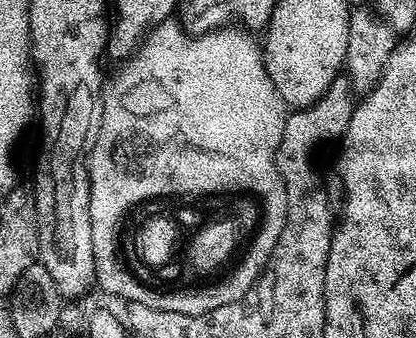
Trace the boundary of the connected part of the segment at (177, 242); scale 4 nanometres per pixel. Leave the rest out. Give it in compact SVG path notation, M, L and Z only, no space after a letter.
M250 188L207 189L202 190L202 193L203 203L201 205L197 205L197 192L184 192L184 190L180 190L179 195L177 195L177 192L168 192L167 195L159 195L159 192L153 193L151 197L145 196L139 198L137 201L134 200L124 209L125 225L118 225L117 227L115 249L121 249L121 252L125 253L125 261L129 265L129 269L133 269L131 277L135 277L141 283L140 289L145 289L147 293L155 293L157 296L178 296L180 293L195 294L208 292L209 288L225 284L225 282L229 281L237 273L241 265L244 265L247 255L253 249L255 237L260 236L260 233L264 230L267 219L264 194L258 194L256 190Z

